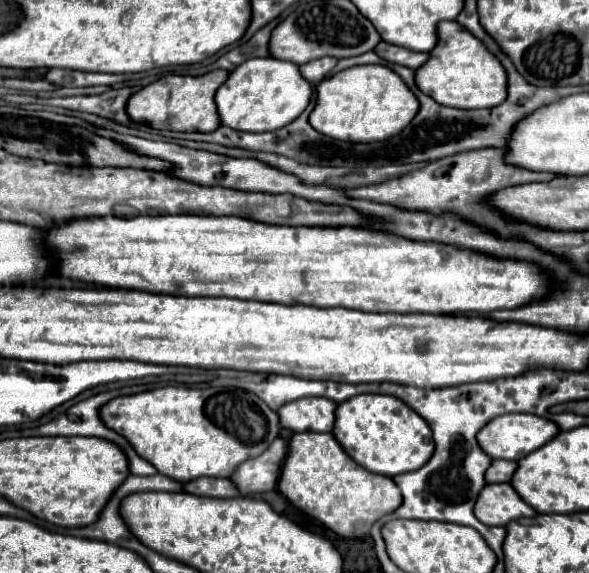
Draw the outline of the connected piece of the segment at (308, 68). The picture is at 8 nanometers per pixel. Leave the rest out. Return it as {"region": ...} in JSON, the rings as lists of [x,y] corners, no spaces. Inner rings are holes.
{"region":[[[324,56],[324,58],[310,60],[310,62],[302,64],[302,66],[300,66],[300,72],[302,72],[302,76],[304,76],[306,80],[310,80],[310,82],[318,84],[320,80],[324,80],[324,78],[330,74],[330,70],[336,66],[336,62],[338,62],[336,58]]]}

